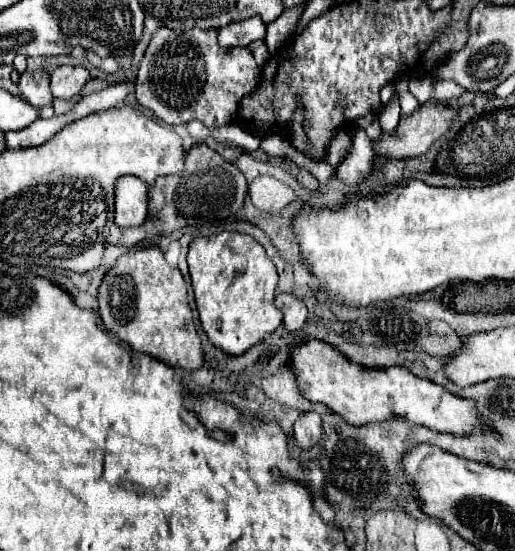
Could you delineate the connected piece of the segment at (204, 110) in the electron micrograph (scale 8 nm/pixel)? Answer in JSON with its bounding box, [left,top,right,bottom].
[135,28,261,128]

